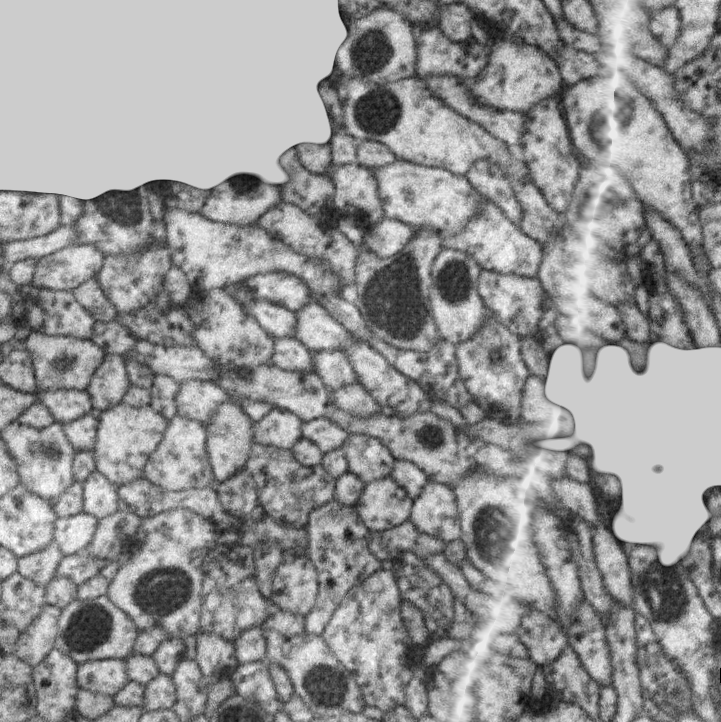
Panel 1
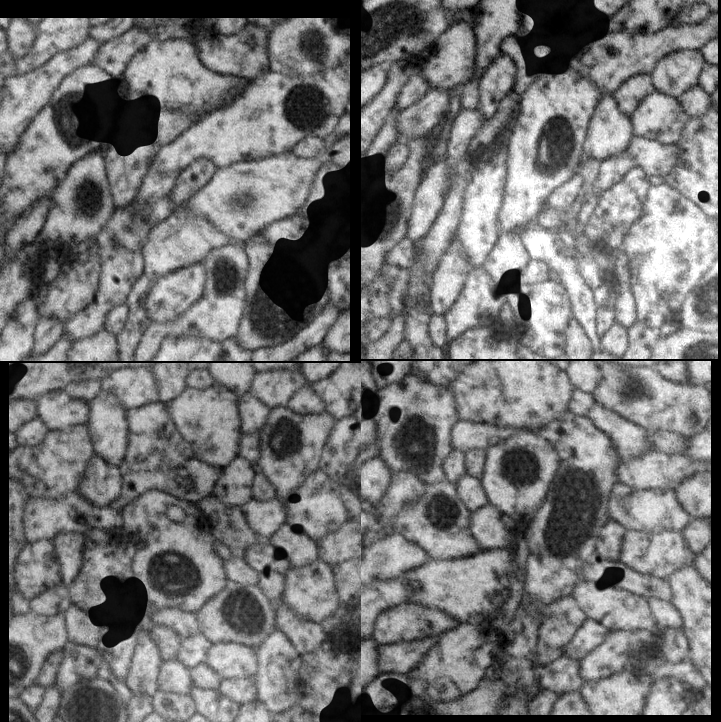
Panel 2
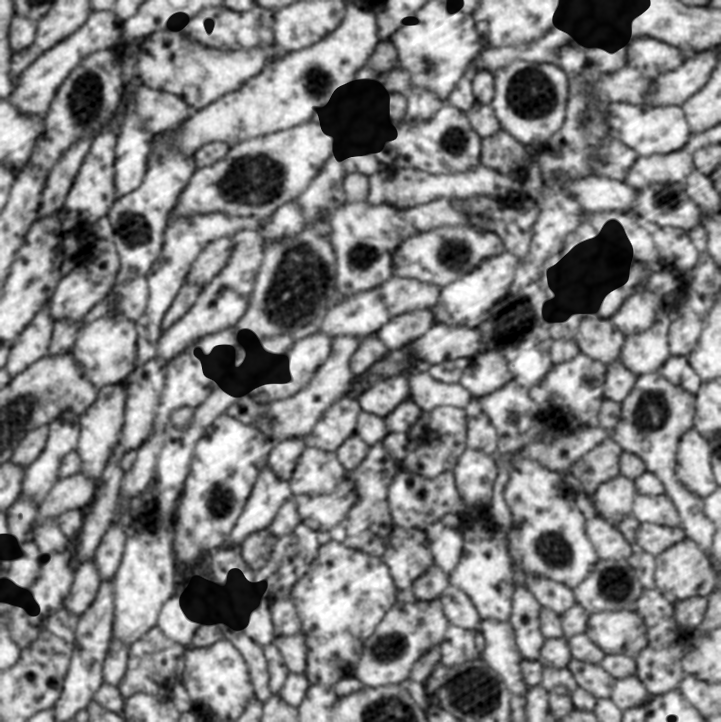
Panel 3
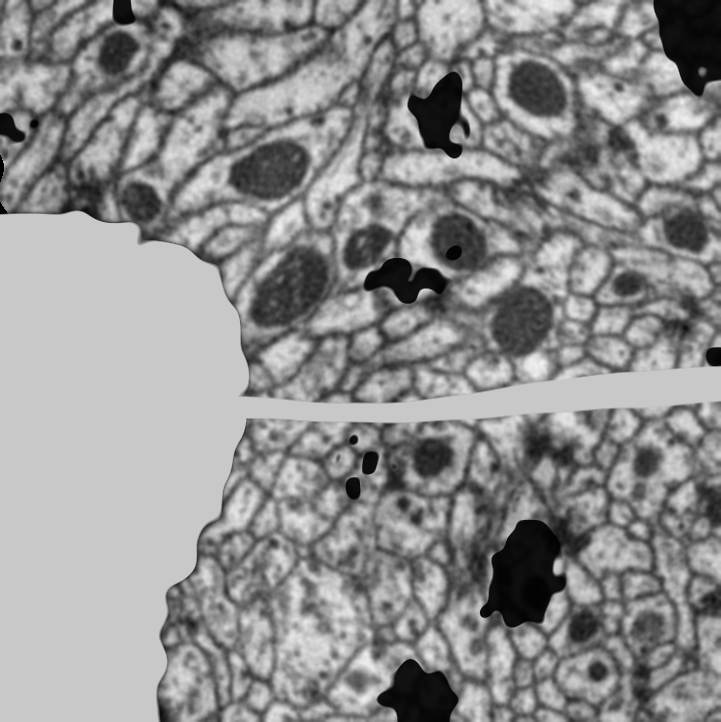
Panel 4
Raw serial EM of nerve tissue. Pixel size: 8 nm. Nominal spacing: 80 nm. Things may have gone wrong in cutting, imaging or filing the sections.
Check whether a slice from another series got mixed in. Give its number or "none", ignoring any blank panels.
none

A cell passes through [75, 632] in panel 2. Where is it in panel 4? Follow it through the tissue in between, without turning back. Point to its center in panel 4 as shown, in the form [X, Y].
[431, 648]

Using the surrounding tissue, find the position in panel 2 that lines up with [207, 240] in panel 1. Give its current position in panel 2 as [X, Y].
[478, 576]

